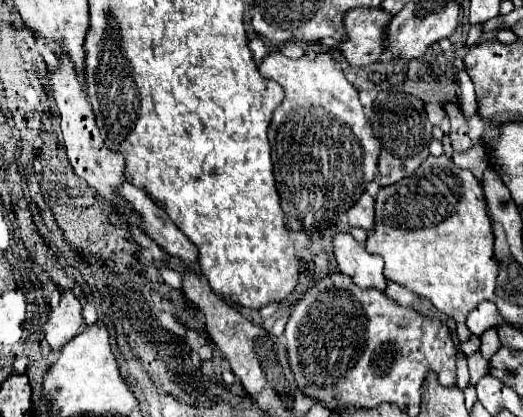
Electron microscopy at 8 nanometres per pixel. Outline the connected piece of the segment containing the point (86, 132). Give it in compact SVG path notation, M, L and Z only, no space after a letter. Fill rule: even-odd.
M60 60L58 68L48 70L48 82L52 88L52 98L56 102L56 110L60 114L60 128L64 134L64 146L70 158L70 164L74 172L84 178L110 206L114 206L114 186L120 186L126 182L122 170L124 170L124 158L122 154L116 154L106 148L104 138L96 126L96 118L92 112L92 106L86 100L86 94L80 86L80 80L74 74L72 62Z

